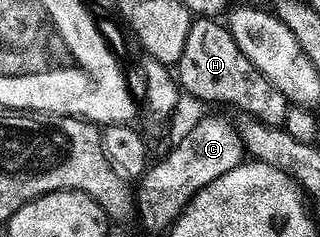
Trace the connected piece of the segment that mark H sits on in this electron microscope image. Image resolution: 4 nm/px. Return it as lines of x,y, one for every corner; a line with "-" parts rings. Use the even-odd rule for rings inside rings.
197,17
190,24
187,33
187,43
183,45
183,55
177,60
175,66
175,76
178,85
186,94
191,93
203,101
227,101
231,105
238,105
241,111
246,114
258,117
260,121
265,121
269,125
284,126
285,116
290,107
290,102
285,100
283,91
279,87
272,85
263,74
239,51
239,43
229,33
228,28
220,20
212,17

